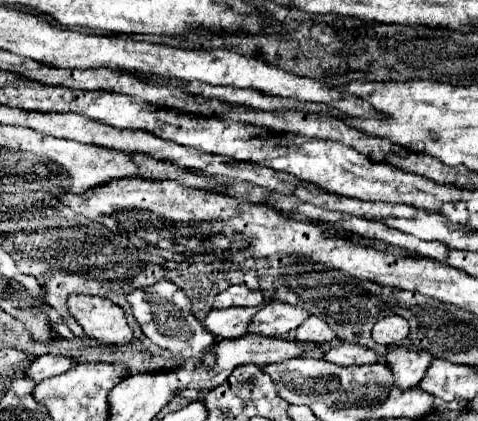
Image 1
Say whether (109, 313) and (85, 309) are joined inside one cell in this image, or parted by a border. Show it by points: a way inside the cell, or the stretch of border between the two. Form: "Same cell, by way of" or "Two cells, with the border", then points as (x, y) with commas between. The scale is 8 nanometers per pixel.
Same cell, by way of (86, 313)

